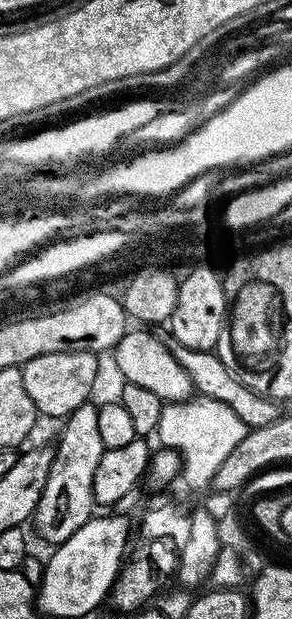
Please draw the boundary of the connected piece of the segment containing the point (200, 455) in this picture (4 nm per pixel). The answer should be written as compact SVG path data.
M191 396L184 401L172 401L162 406L162 418L156 430L161 444L167 449L175 449L182 456L182 464L190 461L190 473L198 473L198 481L206 481L206 477L214 480L216 471L220 471L220 463L228 459L228 454L244 439L248 432L246 424L224 403L211 397Z

